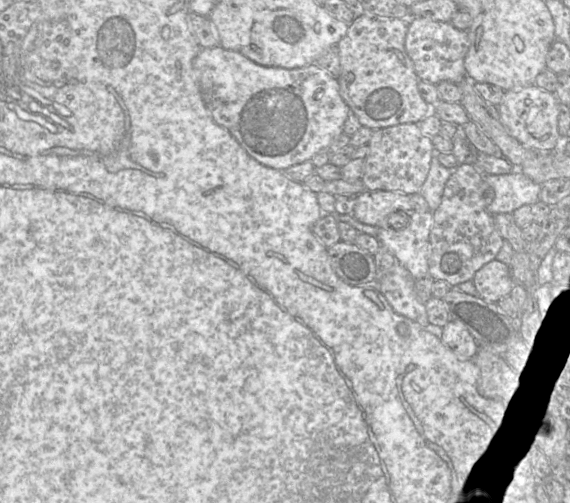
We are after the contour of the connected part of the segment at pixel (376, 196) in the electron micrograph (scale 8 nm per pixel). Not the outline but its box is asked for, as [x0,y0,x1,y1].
[352,190,412,229]

